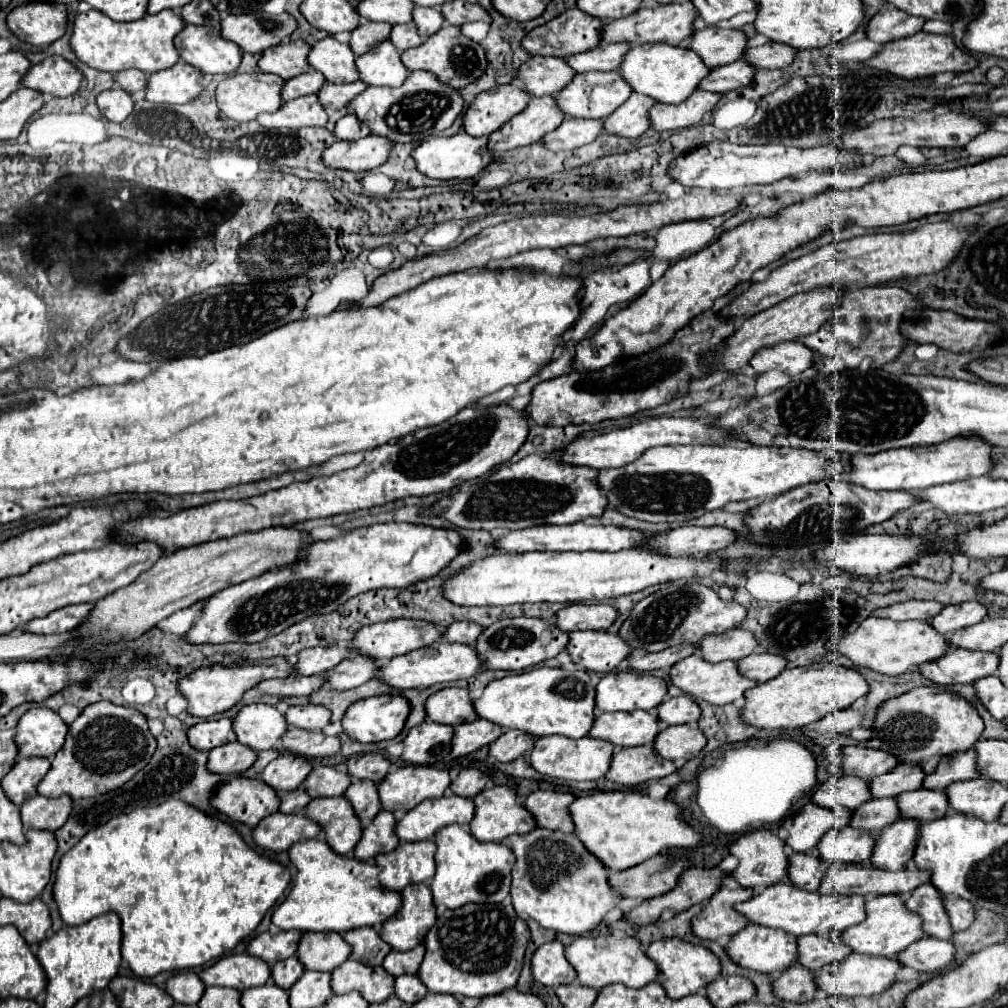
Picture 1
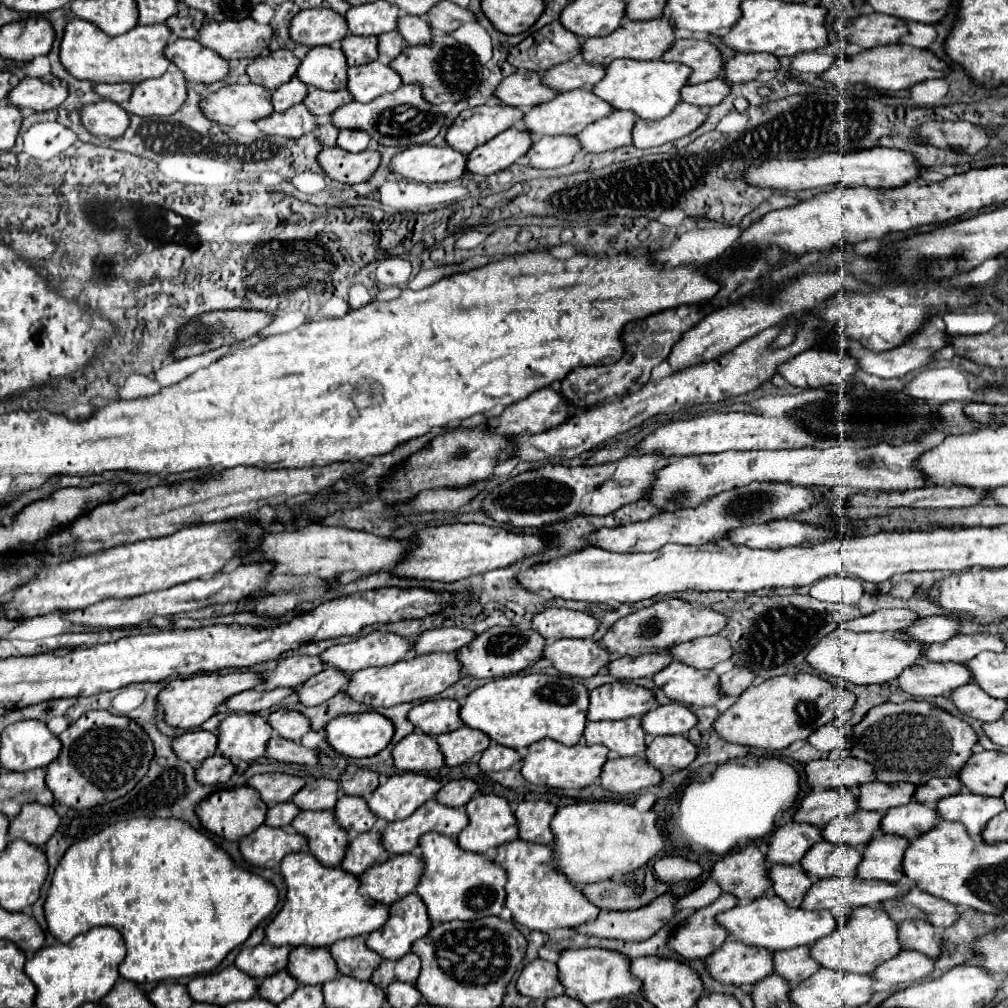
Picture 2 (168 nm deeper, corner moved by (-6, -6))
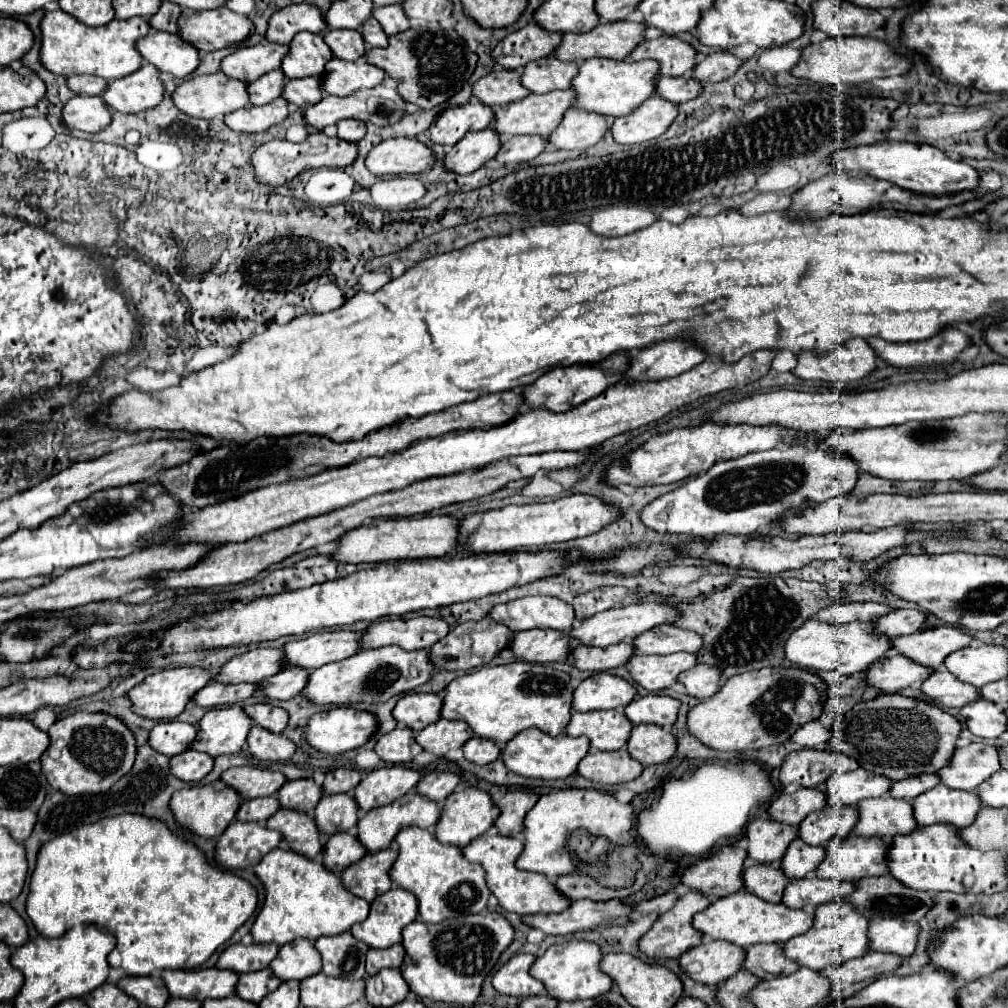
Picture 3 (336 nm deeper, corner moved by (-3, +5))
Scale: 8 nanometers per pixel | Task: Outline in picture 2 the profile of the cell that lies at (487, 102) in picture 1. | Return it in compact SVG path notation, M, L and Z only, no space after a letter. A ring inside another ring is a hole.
M480 105L464 109L448 127L446 143L448 147L468 155L478 145L484 145L498 133L516 125L520 121L520 115L520 109L504 105Z

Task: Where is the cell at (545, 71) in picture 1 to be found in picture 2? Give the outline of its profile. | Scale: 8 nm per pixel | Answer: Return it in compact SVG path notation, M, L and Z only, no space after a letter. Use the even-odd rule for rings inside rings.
M516 71L510 77L502 79L496 87L494 97L510 107L528 109L546 101L552 101L556 91L548 91L548 87L540 87L540 75L530 71Z

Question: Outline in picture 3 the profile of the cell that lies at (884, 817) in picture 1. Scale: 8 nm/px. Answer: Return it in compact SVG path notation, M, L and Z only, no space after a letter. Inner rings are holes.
M857 806L829 808L809 814L799 824L799 838L813 846L825 846L835 836L849 836L859 820Z

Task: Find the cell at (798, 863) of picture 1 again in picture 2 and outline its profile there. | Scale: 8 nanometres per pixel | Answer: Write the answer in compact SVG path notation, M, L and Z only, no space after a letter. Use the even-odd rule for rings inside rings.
M772 865L768 867L768 879L772 883L772 891L788 905L788 907L800 907L804 893L812 885L808 875L796 865Z

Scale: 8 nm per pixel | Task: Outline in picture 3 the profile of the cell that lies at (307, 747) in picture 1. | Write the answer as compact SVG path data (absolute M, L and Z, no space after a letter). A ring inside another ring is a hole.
M253 726L247 738L247 750L265 762L285 762L295 754L295 744L281 734L265 732L265 728Z

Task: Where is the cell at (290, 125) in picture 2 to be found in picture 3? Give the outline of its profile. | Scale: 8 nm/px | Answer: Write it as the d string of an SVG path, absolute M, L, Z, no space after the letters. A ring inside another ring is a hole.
M277 98L265 106L245 106L225 116L225 124L235 132L265 132L289 116L289 102Z

